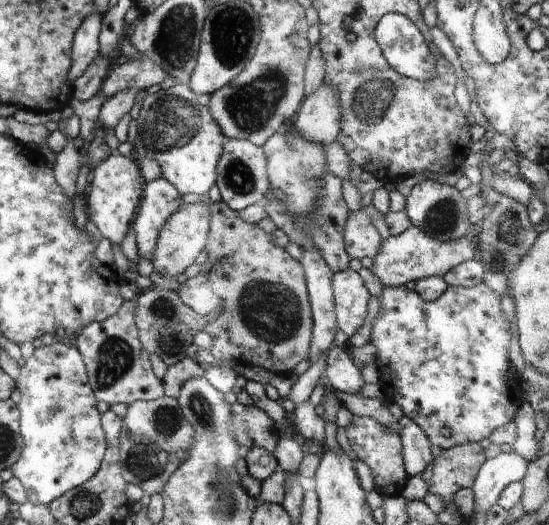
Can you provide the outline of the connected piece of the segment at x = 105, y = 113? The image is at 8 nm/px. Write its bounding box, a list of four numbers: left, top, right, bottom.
[99,90,141,134]

